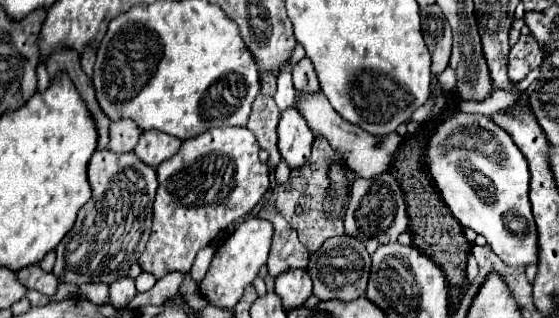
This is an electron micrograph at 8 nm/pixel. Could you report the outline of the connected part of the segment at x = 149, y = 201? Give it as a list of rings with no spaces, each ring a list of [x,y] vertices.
[[[109,149],[95,151],[87,175],[93,197],[81,207],[73,229],[55,247],[57,261],[53,267],[59,281],[77,287],[87,283],[113,283],[125,277],[129,267],[141,257],[151,235],[157,191],[155,167],[143,163],[133,151],[123,155]]]

